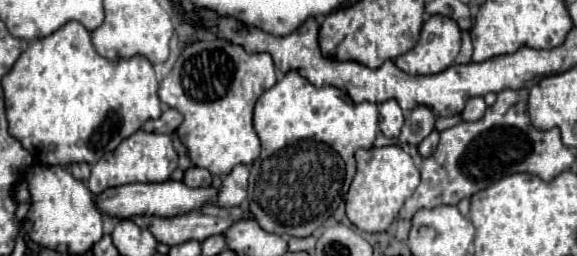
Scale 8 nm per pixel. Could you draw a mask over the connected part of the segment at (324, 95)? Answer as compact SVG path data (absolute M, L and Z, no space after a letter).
M289 71L281 81L267 89L255 105L255 133L261 139L261 155L251 165L249 177L249 211L261 229L279 237L313 235L339 207L355 177L355 151L373 147L379 111L371 103L353 103L349 95L337 87L315 87L297 71Z

